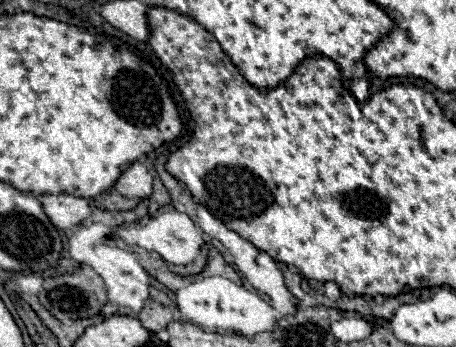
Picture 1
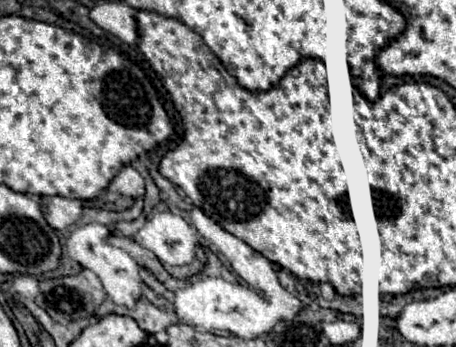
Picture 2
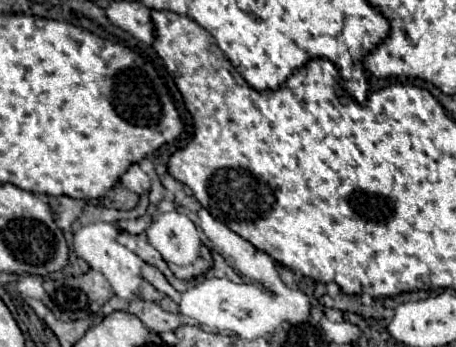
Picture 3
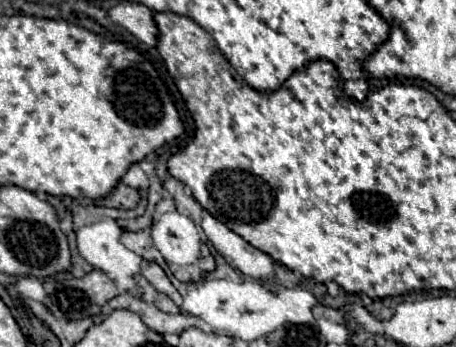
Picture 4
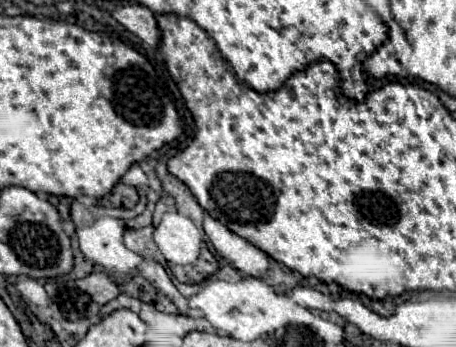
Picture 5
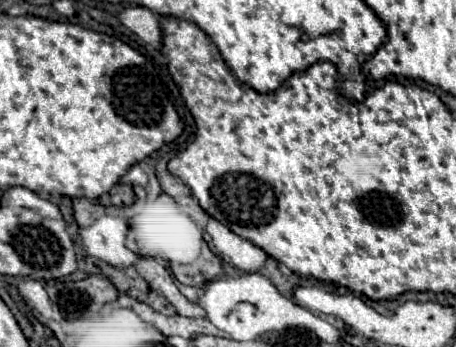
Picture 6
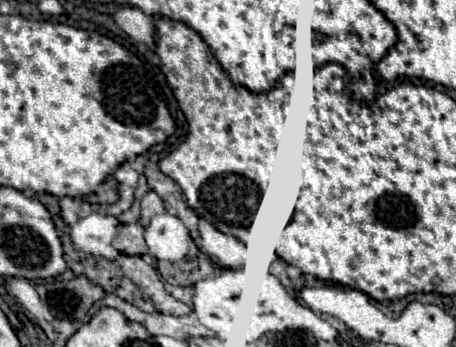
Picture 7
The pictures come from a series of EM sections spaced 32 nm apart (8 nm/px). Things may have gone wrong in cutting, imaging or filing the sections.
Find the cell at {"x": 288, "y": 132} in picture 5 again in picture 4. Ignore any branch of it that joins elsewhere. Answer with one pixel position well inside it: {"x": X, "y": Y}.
{"x": 382, "y": 195}

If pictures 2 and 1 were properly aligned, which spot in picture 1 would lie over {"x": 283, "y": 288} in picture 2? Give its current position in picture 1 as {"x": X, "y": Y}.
{"x": 287, "y": 287}

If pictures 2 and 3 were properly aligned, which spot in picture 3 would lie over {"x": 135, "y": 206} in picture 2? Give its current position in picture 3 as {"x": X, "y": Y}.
{"x": 141, "y": 205}

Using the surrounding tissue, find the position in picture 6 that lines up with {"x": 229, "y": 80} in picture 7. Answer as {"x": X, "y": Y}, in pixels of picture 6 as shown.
{"x": 236, "y": 81}

